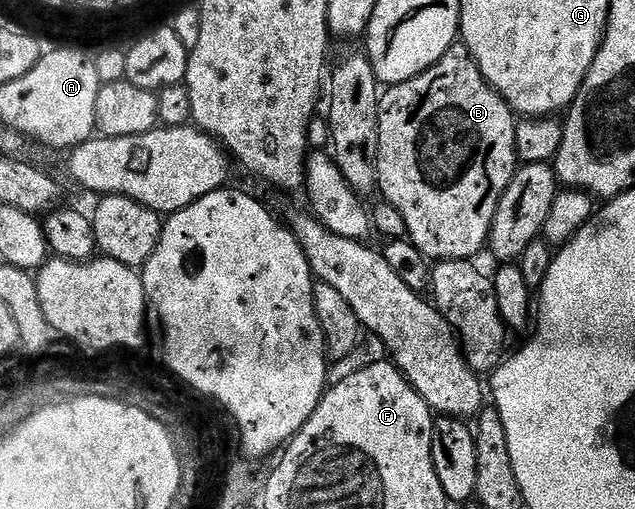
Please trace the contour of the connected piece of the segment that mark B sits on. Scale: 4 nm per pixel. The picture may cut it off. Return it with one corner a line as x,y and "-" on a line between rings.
453,44
442,56
442,60
435,62
426,72
417,78
406,80
397,86
389,86
380,95
380,123
378,124
378,180
376,181
383,201
394,204
398,212
402,212
402,220
406,220
408,229
407,241
418,248
418,252
429,260
442,262
462,262
475,259
476,253
488,245
488,237
494,224
494,216
498,212
498,204
510,184
510,180
518,169
518,159
515,150
515,132
518,115
508,101
486,81
478,64
470,56
470,52
462,44

